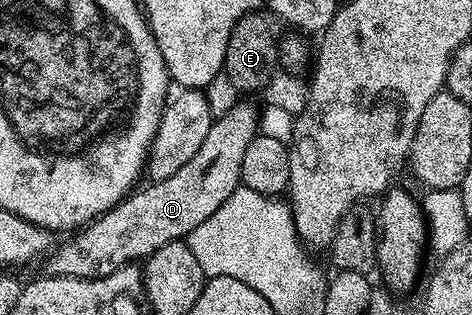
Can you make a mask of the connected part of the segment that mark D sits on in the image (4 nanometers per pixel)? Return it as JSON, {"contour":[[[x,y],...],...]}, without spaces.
{"contour":[[[237,104],[225,114],[214,119],[205,134],[205,139],[191,160],[181,166],[173,176],[167,179],[152,181],[147,188],[140,187],[124,197],[109,211],[80,227],[63,245],[56,247],[46,257],[46,271],[52,276],[69,278],[97,278],[112,273],[121,265],[145,260],[169,241],[184,239],[205,222],[209,215],[215,213],[229,196],[239,187],[241,163],[245,158],[245,149],[258,133],[258,109],[251,104]]]}

